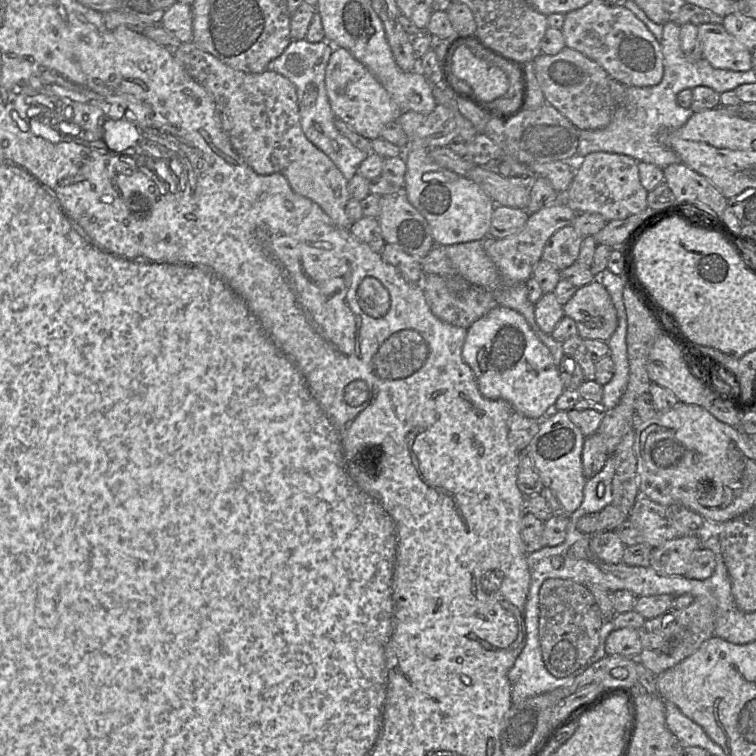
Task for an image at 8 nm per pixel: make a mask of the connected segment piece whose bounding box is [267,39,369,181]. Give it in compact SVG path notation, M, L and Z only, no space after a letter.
M306 39L293 40L285 51L268 64L268 70L288 78L295 86L300 122L307 139L324 152L349 181L356 173L367 154L343 136L335 126L335 116L330 106L325 85L326 68L334 51L334 46L327 41L311 43Z

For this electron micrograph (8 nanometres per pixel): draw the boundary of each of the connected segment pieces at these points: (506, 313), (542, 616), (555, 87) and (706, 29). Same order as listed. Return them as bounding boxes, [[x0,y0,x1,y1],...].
[[462,306,565,420],[538,579,604,678],[533,46,623,130],[698,23,752,71]]

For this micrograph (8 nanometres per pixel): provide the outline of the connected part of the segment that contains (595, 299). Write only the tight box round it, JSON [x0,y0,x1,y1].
[563,279,618,341]

